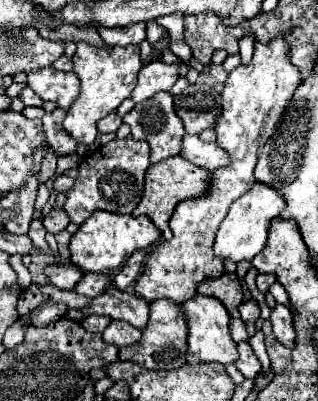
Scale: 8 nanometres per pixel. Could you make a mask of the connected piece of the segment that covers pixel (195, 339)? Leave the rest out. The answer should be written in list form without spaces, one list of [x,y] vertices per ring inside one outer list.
[[[194,296],[192,300],[180,304],[182,312],[188,318],[188,364],[202,364],[202,362],[218,362],[218,364],[232,364],[238,358],[236,342],[230,336],[230,316],[226,308],[208,296]]]

